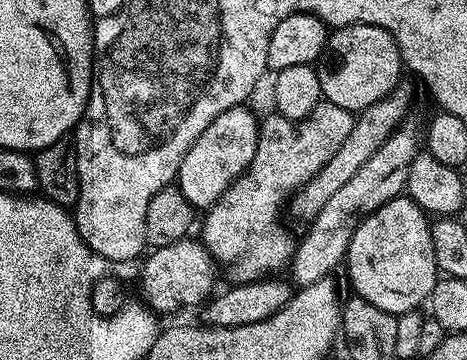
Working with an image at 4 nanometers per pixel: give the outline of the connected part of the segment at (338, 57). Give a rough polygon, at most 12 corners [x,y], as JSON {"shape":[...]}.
{"shape":[[335,27],[315,68],[323,101],[370,108],[402,80],[386,28]]}

